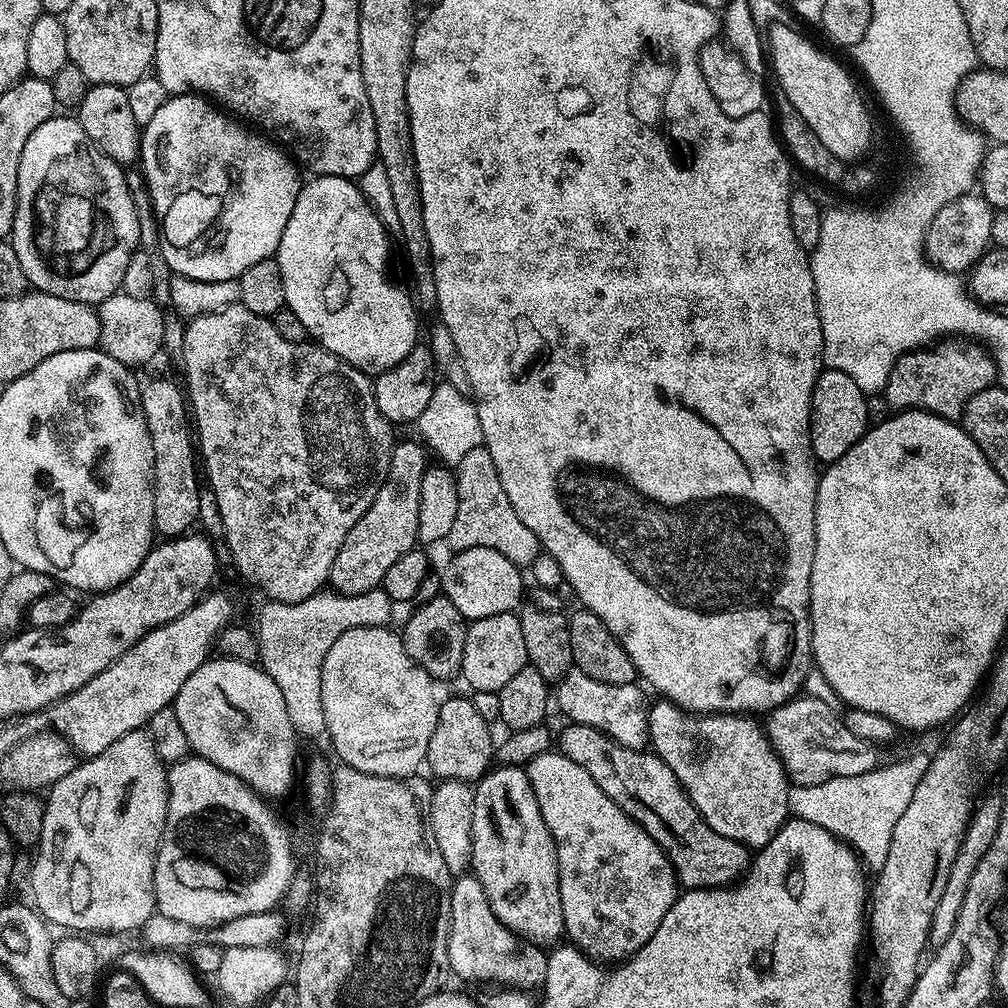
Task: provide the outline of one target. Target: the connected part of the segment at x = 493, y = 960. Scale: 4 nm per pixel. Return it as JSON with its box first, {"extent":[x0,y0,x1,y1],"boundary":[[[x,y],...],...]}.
{"extent":[448,874,548,990],"boundary":[[[460,874],[452,881],[452,893],[450,894],[450,934],[448,935],[448,966],[453,977],[461,976],[464,980],[490,980],[496,984],[508,984],[504,986],[512,987],[516,990],[532,990],[528,988],[539,989],[546,978],[546,966],[548,965],[548,952],[541,945],[532,944],[523,936],[519,936],[517,932],[505,926],[494,914],[494,910],[490,910],[490,902],[486,898],[486,894],[482,890],[482,886],[476,881],[475,876],[471,874]]]}

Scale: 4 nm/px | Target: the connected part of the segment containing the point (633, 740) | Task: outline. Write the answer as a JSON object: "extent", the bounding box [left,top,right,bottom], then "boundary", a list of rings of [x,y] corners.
{"extent":[554,666,649,749],"boundary":[[[573,666],[555,685],[554,704],[569,716],[567,719],[571,723],[594,726],[611,740],[617,740],[623,748],[643,749],[649,743],[649,705],[644,704],[643,691],[639,683],[610,686],[610,682],[598,682]]]}

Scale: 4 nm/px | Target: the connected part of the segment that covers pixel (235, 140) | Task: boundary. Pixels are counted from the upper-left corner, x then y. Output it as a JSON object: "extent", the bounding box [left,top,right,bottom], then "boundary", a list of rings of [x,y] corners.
{"extent":[138,94,301,282],"boundary":[[[199,94],[169,95],[158,114],[143,125],[138,160],[144,163],[152,208],[160,219],[160,252],[169,273],[202,282],[222,282],[237,279],[254,262],[275,257],[282,230],[286,230],[294,202],[298,202],[301,169],[283,147],[247,130],[252,131]]]}

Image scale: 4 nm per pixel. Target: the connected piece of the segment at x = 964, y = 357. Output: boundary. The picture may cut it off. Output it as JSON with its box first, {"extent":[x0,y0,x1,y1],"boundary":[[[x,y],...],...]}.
{"extent":[883,338,997,422],"boundary":[[[940,338],[925,347],[902,354],[898,362],[894,362],[894,370],[890,370],[890,378],[886,382],[883,394],[889,400],[892,410],[933,412],[943,420],[956,422],[963,417],[966,402],[970,402],[970,398],[978,394],[978,390],[993,387],[997,380],[996,362],[991,351],[983,343],[972,338]]]}

